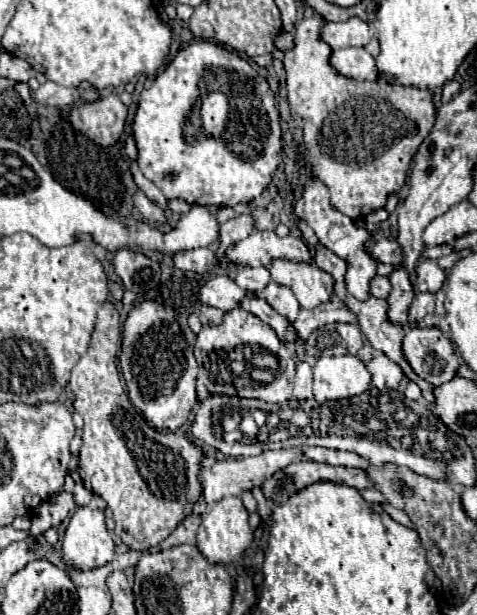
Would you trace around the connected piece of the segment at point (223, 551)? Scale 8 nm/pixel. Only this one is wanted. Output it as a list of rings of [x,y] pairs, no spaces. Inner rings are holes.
[[[224,497],[220,499],[204,517],[198,529],[198,549],[210,563],[230,563],[242,557],[244,549],[252,545],[252,531],[248,525],[248,511],[242,505],[240,497]]]

